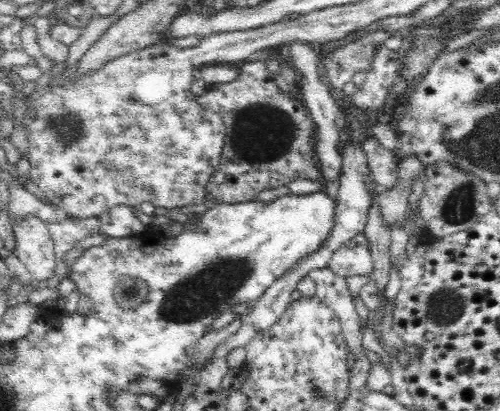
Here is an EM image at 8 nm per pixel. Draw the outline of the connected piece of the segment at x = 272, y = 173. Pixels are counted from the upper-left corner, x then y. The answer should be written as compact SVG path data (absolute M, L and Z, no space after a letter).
M246 62L239 70L240 76L234 81L211 84L203 95L196 97L200 106L218 113L227 128L220 166L208 180L206 197L215 203L238 204L254 201L259 192L286 186L297 178L322 181L315 158L315 127L297 93L283 93L265 63Z

